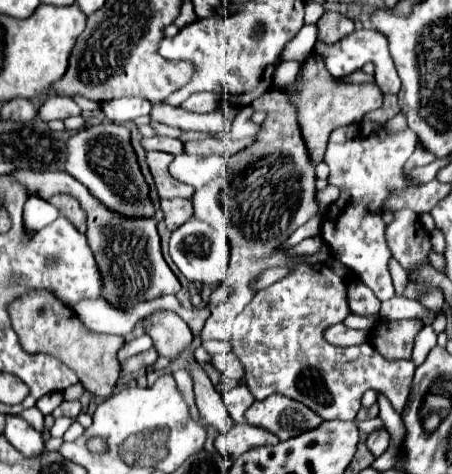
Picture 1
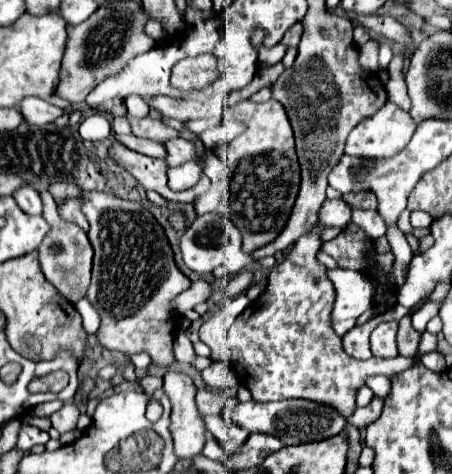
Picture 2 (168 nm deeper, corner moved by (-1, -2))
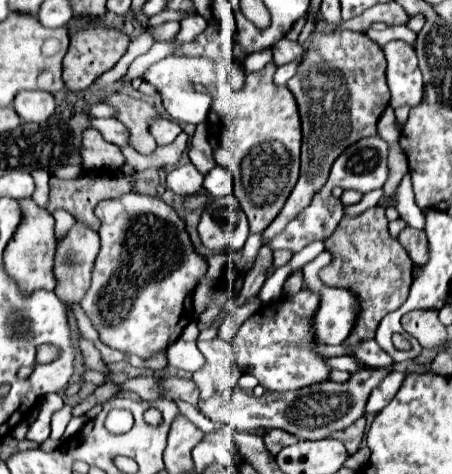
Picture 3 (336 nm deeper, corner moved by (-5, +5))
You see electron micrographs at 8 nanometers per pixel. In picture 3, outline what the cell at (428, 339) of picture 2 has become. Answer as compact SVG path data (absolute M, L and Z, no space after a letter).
M370 368L352 374L348 384L330 382L314 384L312 388L302 388L300 392L266 392L264 396L256 398L244 390L234 390L230 396L214 394L208 400L198 404L198 410L204 412L210 420L216 420L224 426L232 426L236 430L254 430L254 428L280 428L294 434L298 440L322 440L328 438L332 432L348 428L364 414L364 404L376 384L384 380L394 368Z

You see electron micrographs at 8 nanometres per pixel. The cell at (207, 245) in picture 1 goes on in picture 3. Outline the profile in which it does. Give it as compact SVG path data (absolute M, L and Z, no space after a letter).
M232 194L208 202L198 224L198 236L202 246L212 252L242 250L248 238L248 220Z

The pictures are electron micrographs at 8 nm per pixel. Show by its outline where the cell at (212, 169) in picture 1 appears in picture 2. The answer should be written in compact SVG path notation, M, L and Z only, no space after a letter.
M188 161L180 167L168 171L168 187L172 191L184 191L196 185L200 179L200 165L196 161Z

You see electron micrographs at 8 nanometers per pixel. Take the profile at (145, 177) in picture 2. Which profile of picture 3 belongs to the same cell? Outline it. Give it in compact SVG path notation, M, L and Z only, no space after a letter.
M88 128L82 136L84 144L84 168L118 168L126 164L122 148L104 140L100 132Z

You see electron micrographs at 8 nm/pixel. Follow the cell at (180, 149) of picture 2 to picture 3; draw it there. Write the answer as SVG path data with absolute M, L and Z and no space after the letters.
M158 118L158 120L152 122L152 136L156 138L158 146L168 146L168 144L172 144L174 138L176 138L180 132L182 132L182 128L180 128L176 122L168 120L168 118Z

